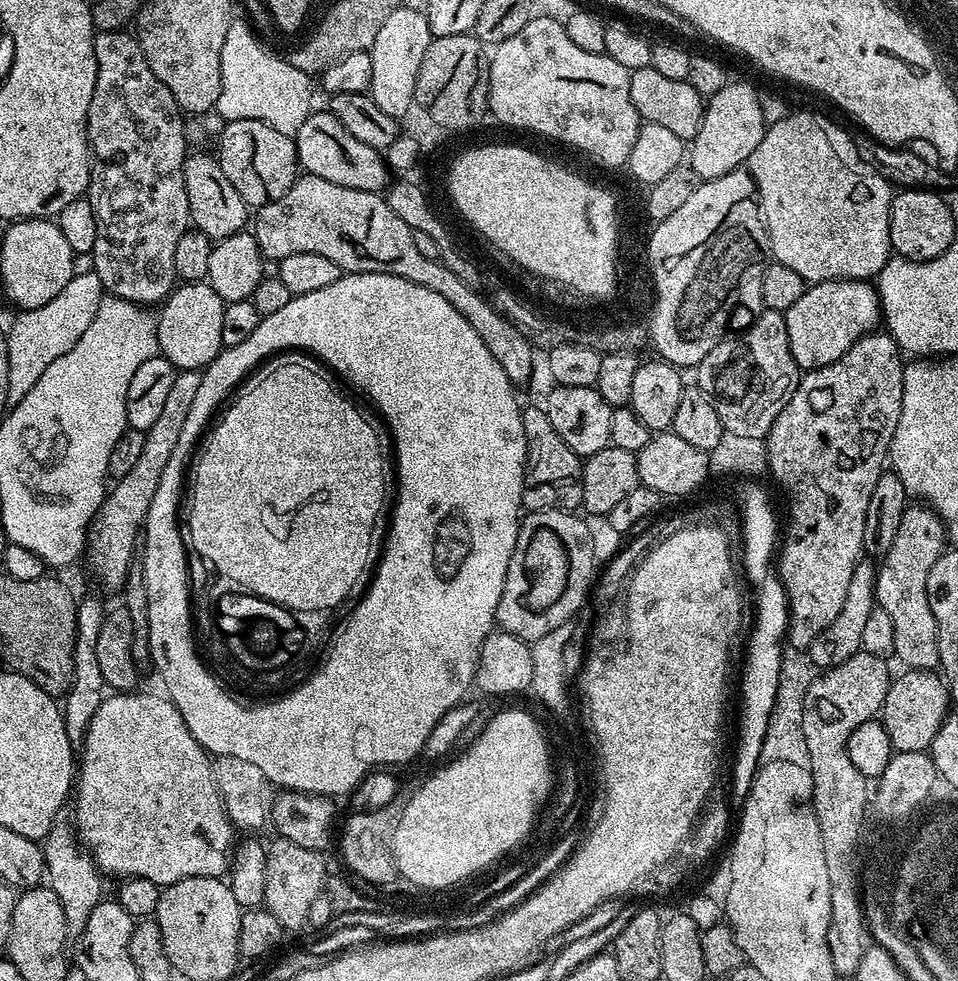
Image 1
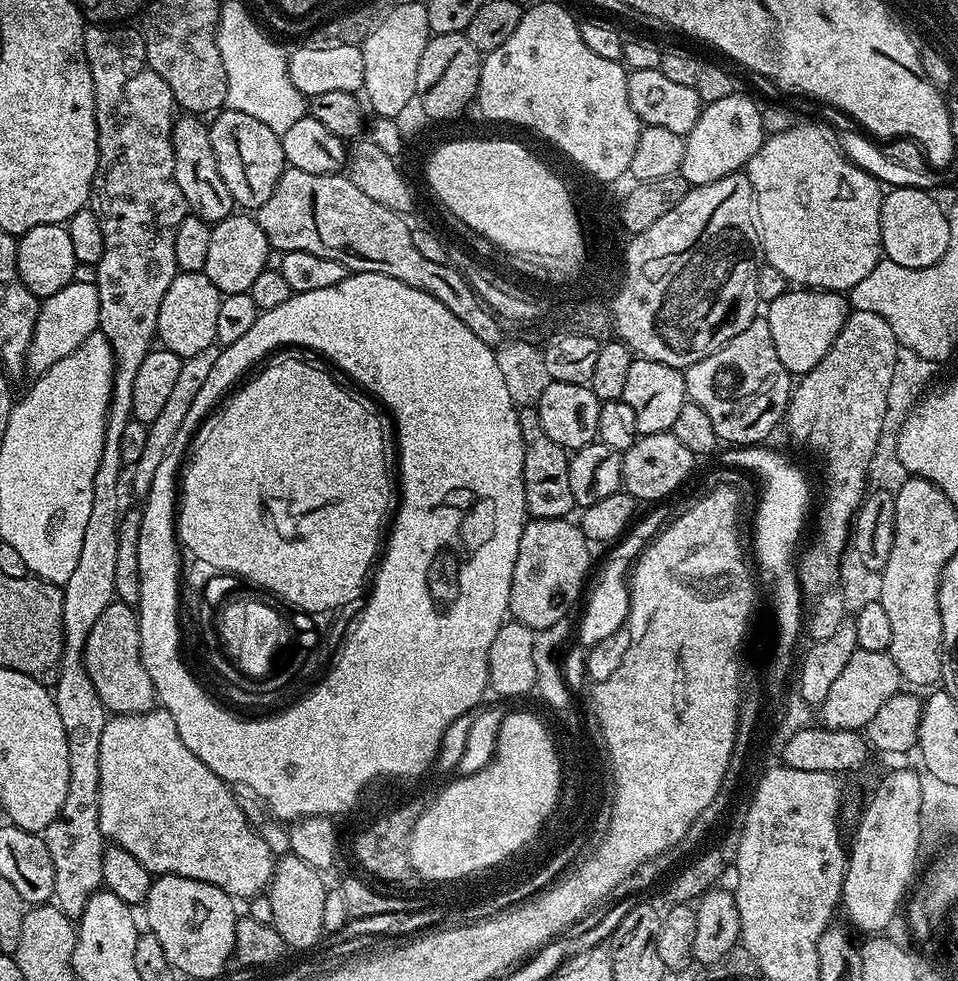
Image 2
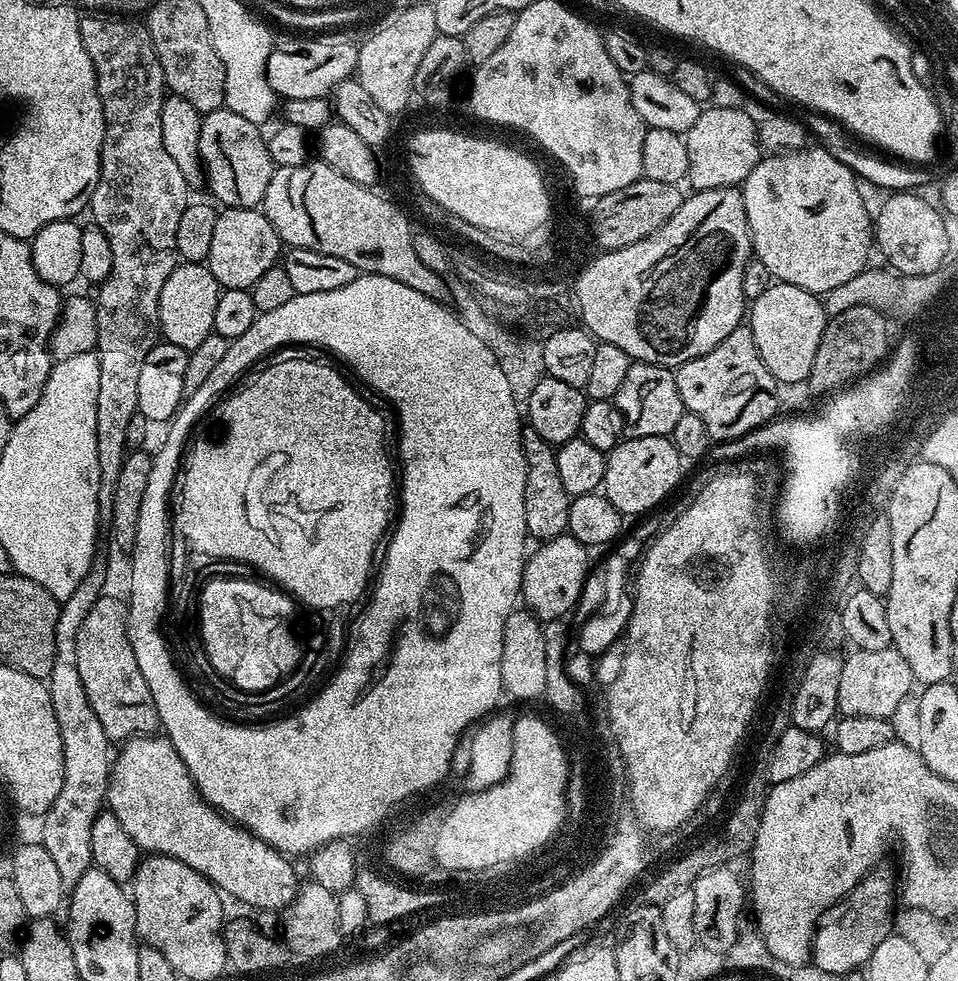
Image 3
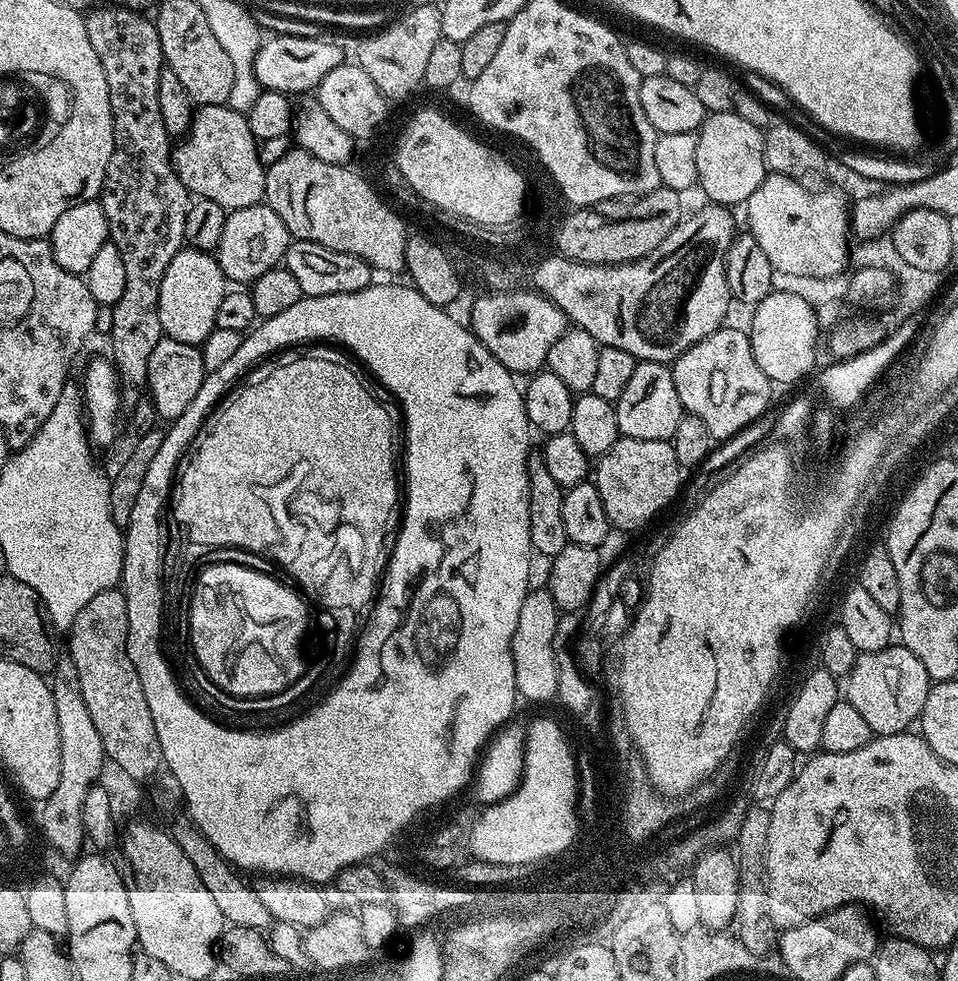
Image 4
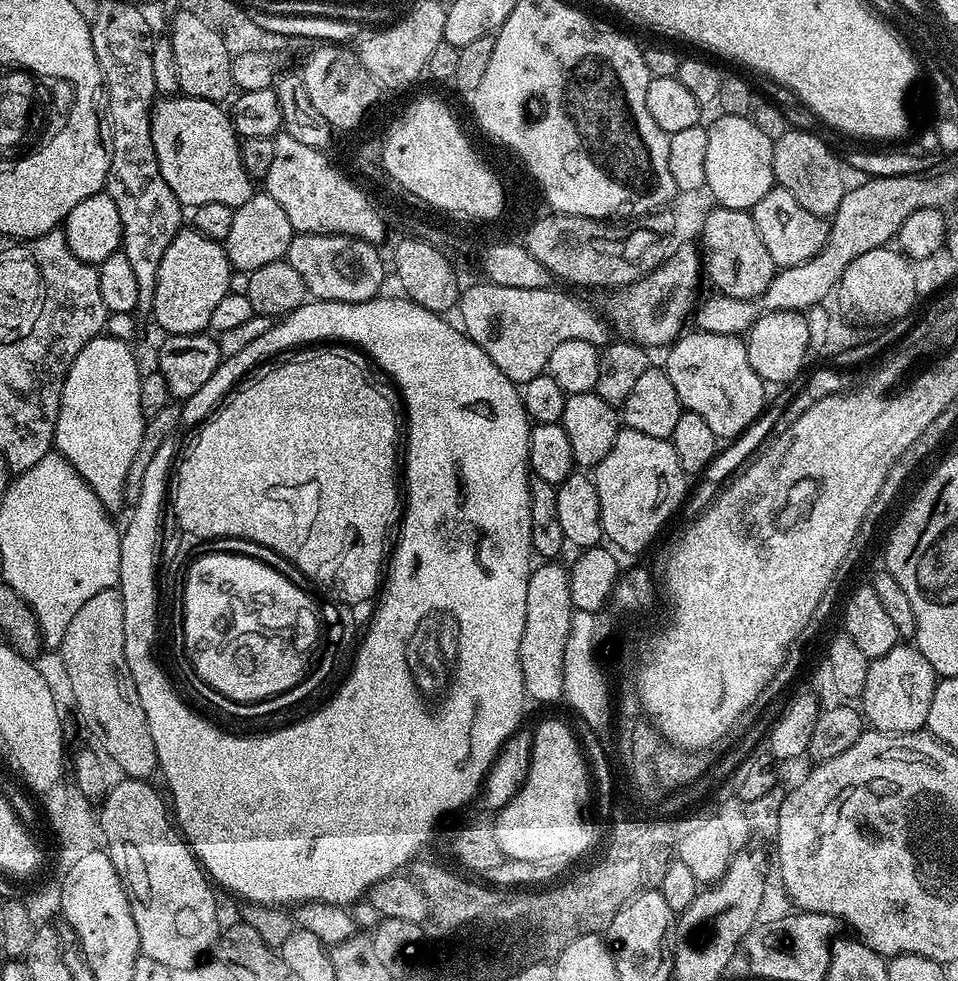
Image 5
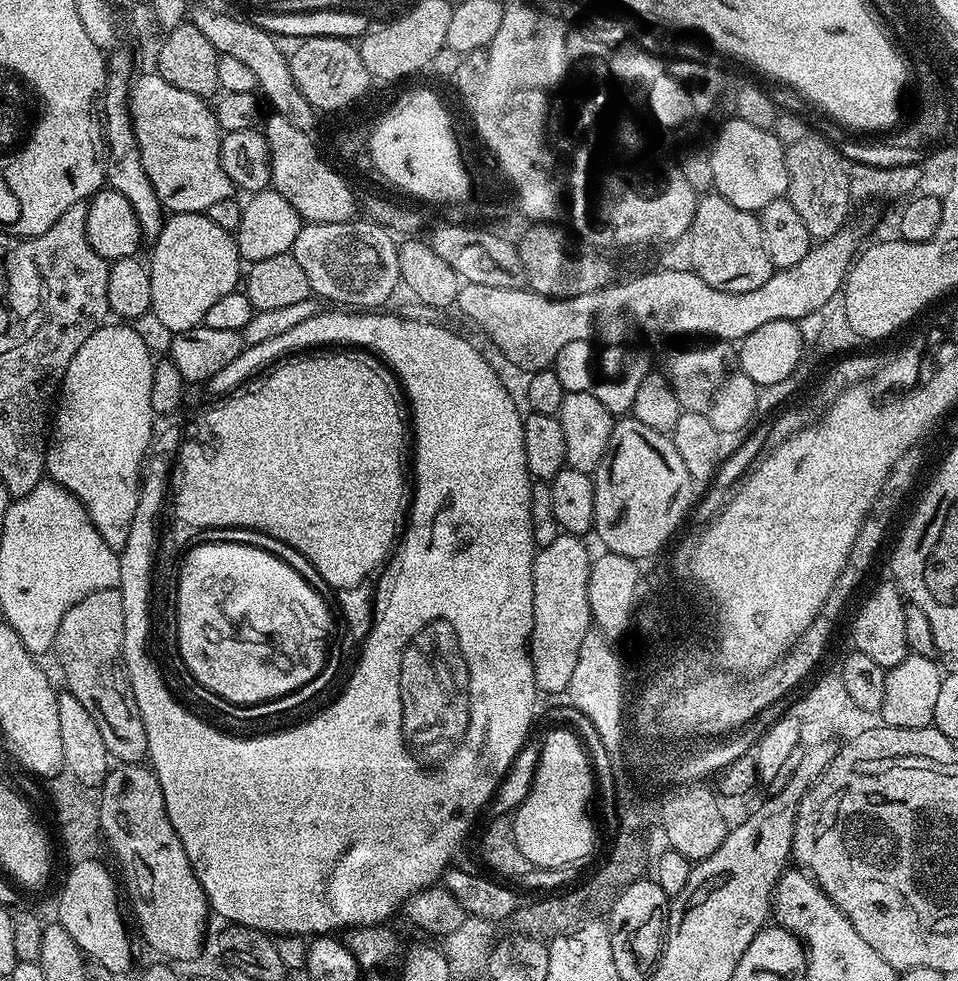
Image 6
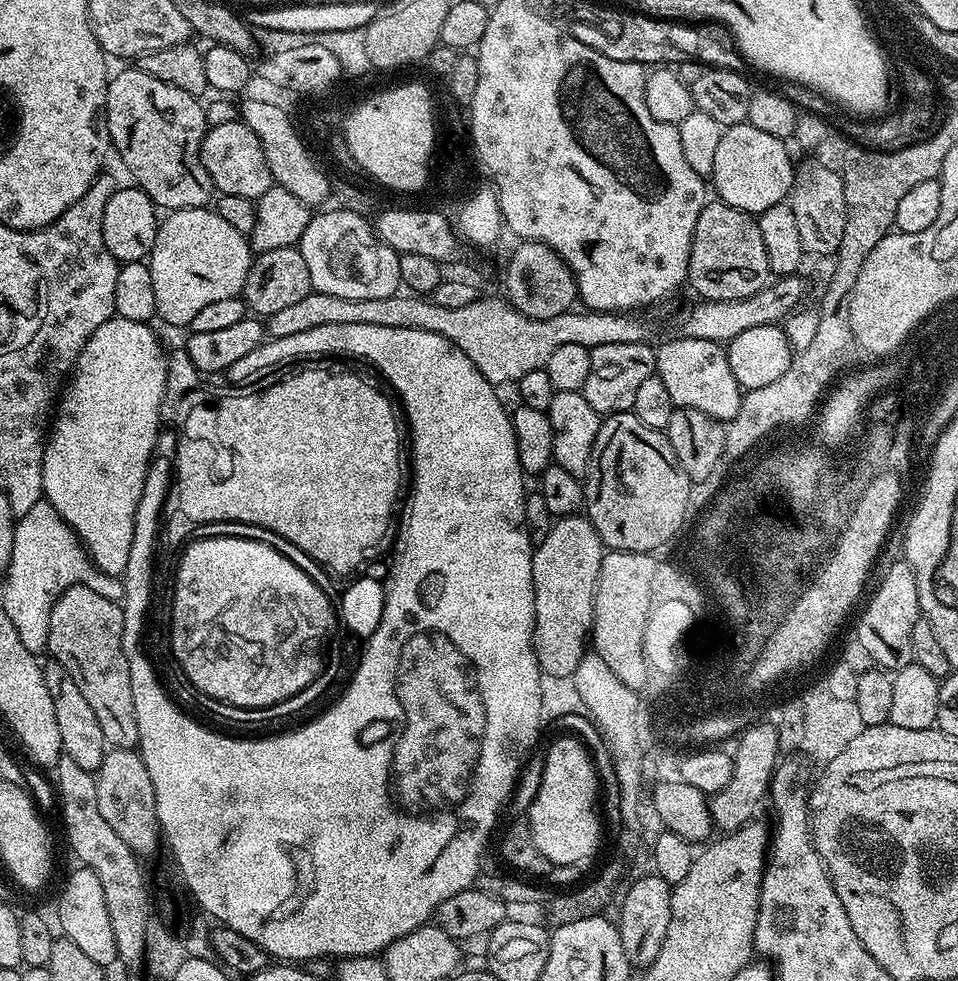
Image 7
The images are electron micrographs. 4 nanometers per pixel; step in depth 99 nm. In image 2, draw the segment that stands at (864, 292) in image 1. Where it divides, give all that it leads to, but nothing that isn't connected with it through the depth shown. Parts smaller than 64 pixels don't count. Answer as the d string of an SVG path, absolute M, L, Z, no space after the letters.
M789 290L767 301L766 308L770 338L774 338L778 362L782 362L788 373L796 378L814 370L814 366L822 362L850 311L849 301L841 293L827 290Z

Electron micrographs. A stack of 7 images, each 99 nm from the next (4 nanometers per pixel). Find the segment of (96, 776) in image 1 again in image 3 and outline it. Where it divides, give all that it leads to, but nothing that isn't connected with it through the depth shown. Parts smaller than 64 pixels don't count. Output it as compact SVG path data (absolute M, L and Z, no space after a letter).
M145 734L143 736L133 736L130 740L123 741L124 748L115 753L112 762L112 777L108 783L108 799L107 807L118 818L118 822L122 822L122 827L126 829L126 834L130 834L130 838L134 838L136 845L145 853L155 854L157 856L169 856L170 858L178 858L178 862L186 862L186 866L190 866L190 870L198 870L198 874L202 874L207 880L216 885L217 889L225 897L233 896L236 900L241 900L244 904L249 904L252 910L265 908L266 910L283 910L287 908L298 891L298 883L296 884L296 868L291 859L285 853L279 852L276 848L272 848L266 841L259 840L253 832L247 832L245 828L241 828L239 824L232 823L223 812L216 811L211 804L204 801L196 784L192 780L192 775L186 770L186 766L182 762L182 758L178 754L178 750L174 750L174 746L169 742L167 736L163 734Z

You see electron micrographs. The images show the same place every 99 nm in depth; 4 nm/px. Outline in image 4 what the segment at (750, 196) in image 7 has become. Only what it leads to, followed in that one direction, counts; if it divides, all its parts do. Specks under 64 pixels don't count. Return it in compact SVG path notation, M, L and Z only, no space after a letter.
M735 111L705 115L698 138L698 185L714 204L743 205L764 181L764 132L740 118Z

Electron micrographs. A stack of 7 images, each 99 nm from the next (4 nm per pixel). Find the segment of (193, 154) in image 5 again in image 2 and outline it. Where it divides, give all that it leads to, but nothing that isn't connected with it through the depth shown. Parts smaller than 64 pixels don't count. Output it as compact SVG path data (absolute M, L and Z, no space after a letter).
M231 110L215 113L208 133L210 146L214 146L214 162L218 162L218 174L230 189L233 201L240 204L241 209L255 210L274 194L274 186L278 186L278 178L286 167L282 154L281 133L270 130L258 118L250 118L250 114L238 114Z

